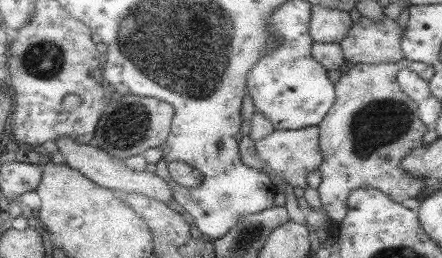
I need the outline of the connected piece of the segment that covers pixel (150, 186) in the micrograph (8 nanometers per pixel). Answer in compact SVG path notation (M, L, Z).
M61 136L56 141L59 151L66 159L66 165L78 172L81 172L86 178L92 180L104 188L112 188L112 190L124 190L128 194L142 194L160 202L170 202L173 200L173 188L161 179L156 173L149 172L147 169L135 171L125 166L123 159L116 158L108 154L105 150L100 150L92 144L78 144L69 136Z

